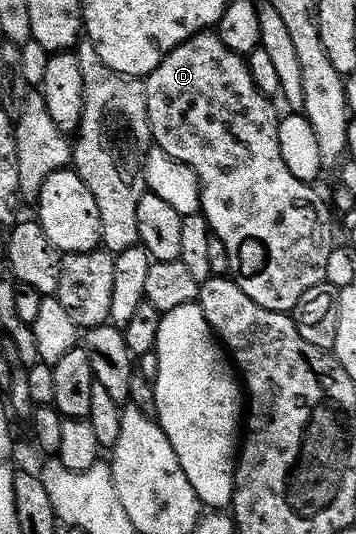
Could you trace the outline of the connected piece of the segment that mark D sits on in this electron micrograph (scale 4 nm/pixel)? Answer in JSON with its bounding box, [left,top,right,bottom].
[144,32,334,312]

